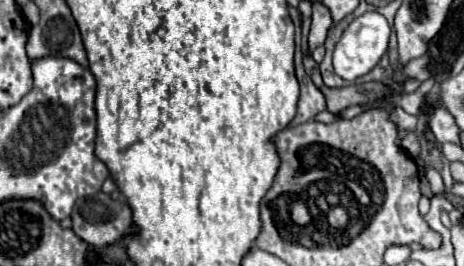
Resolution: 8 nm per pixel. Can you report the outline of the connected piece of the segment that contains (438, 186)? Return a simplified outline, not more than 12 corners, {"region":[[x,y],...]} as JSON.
{"region":[[428,166],[428,178],[436,196],[444,192],[444,182],[438,170]]}

